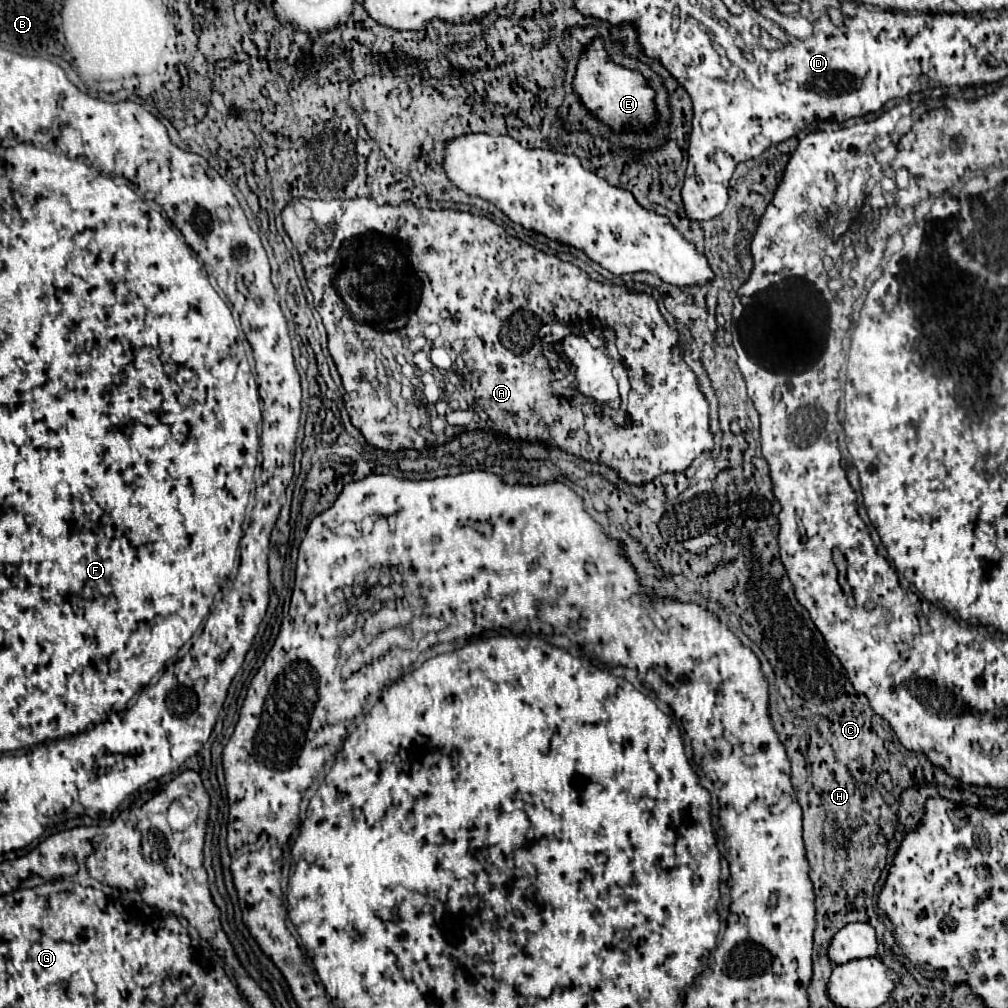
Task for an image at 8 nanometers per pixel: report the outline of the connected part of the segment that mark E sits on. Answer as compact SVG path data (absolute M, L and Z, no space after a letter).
M595 39L593 45L583 53L577 75L575 75L575 91L579 93L583 105L593 111L599 119L609 123L615 131L621 131L623 125L631 127L645 127L655 121L655 109L653 109L653 89L645 83L645 79L637 71L623 69L607 59L603 41Z

